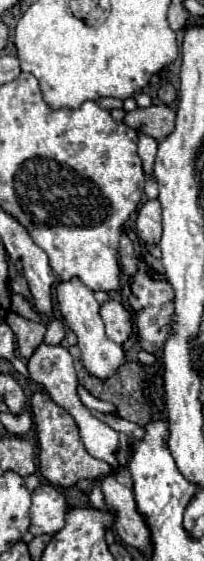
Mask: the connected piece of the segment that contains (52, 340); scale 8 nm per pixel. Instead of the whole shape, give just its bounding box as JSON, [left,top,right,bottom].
[44,317,66,345]

